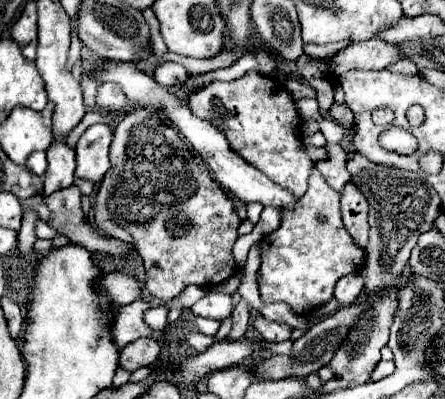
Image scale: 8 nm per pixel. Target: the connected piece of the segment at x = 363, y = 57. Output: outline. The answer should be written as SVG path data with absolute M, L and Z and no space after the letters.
M371 38L359 44L351 44L341 50L328 63L328 75L334 76L347 72L350 69L383 70L393 62L399 62L395 48L379 38Z

